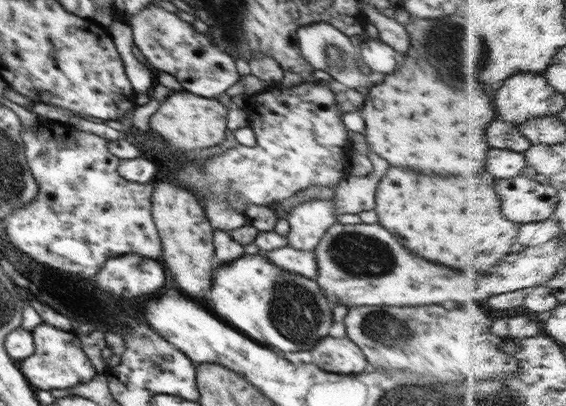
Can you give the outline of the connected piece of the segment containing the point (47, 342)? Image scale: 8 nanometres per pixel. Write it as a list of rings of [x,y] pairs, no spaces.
[[[42,322],[32,331],[35,351],[33,355],[18,361],[20,372],[36,390],[68,389],[81,383],[88,383],[97,371],[88,356],[84,354],[79,337],[73,331],[62,331]]]

